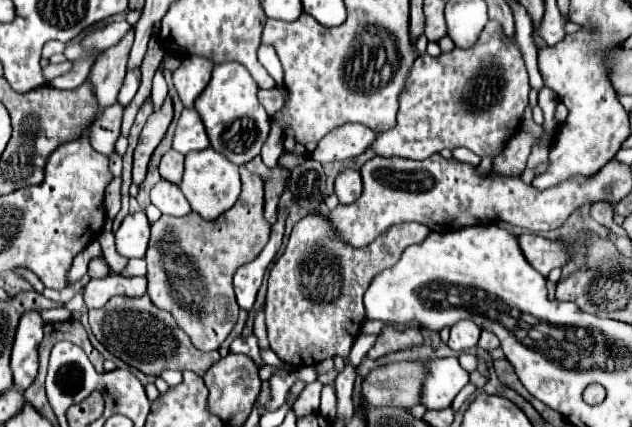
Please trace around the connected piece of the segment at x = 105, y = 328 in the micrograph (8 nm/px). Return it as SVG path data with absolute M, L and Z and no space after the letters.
M146 294L140 298L114 296L104 308L90 310L90 328L94 336L108 348L108 352L124 360L128 366L152 376L160 376L162 370L192 370L198 376L204 376L204 372L220 360L218 352L196 350L190 338L186 338L186 334L178 328L174 318L156 308Z

